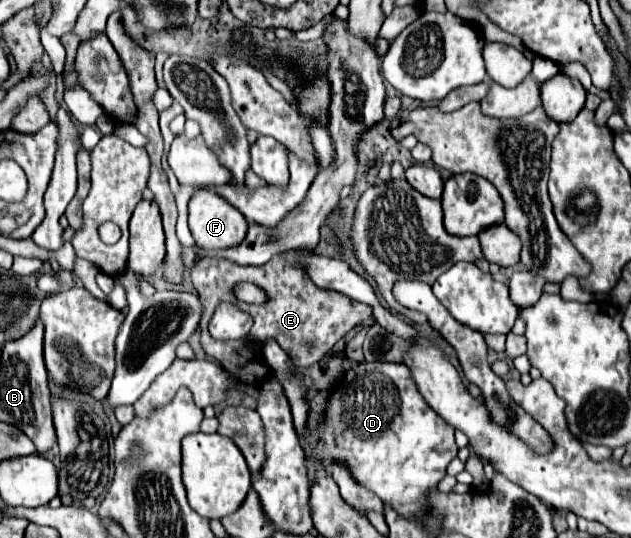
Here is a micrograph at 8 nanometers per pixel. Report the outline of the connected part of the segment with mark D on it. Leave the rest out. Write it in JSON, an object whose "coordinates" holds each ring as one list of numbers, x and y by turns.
{"coordinates":[[362,362,352,364,338,386,326,400,322,422,322,444,326,454,334,460,334,454,346,454,350,458,350,470,358,482,364,482,368,490,374,490,382,502,394,506,402,516,418,516,426,512,426,492,446,476,446,466,458,454,454,442,454,428,450,428,422,398,412,378,410,368,400,362]]}

